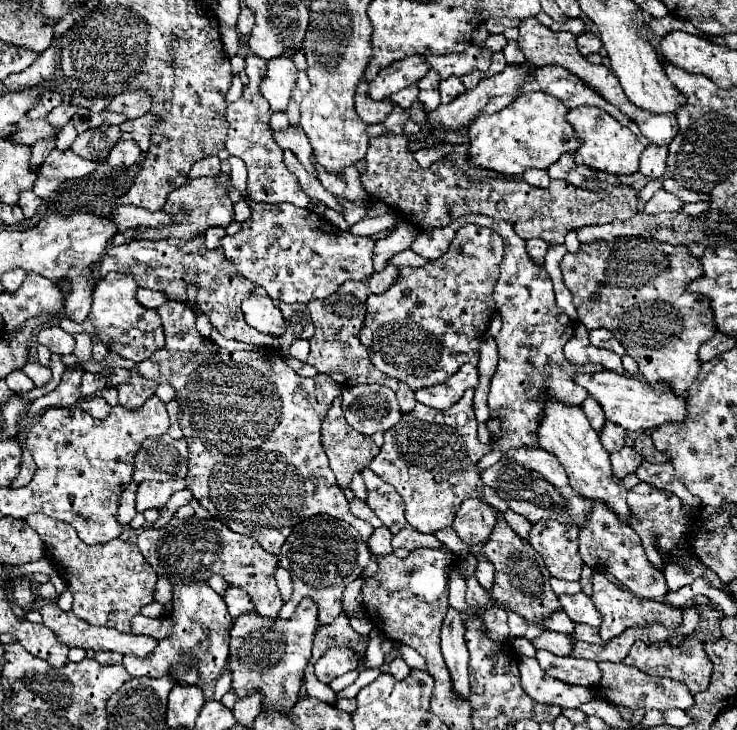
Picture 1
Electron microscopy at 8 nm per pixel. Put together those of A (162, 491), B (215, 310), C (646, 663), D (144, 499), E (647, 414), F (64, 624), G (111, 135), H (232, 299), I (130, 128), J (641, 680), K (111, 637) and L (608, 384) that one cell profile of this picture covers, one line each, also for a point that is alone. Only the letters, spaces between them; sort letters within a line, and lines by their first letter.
A D
B H
C
E L
F K
G
I
J

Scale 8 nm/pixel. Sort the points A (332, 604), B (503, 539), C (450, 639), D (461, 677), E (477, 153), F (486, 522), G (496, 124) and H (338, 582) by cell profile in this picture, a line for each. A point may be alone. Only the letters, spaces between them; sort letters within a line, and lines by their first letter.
A H
B
C D
E G
F

